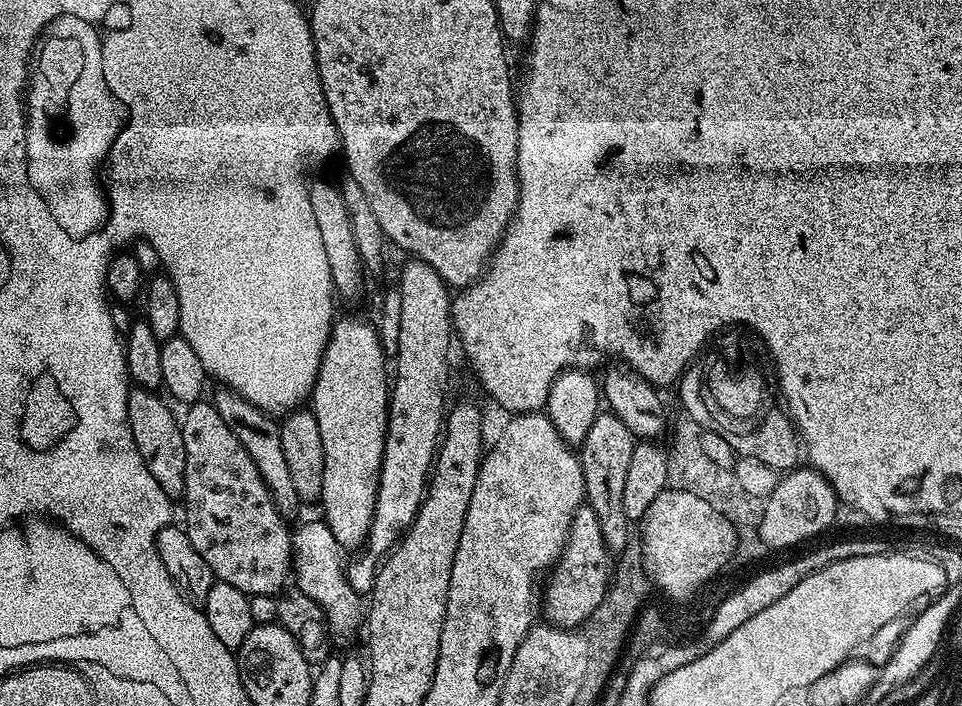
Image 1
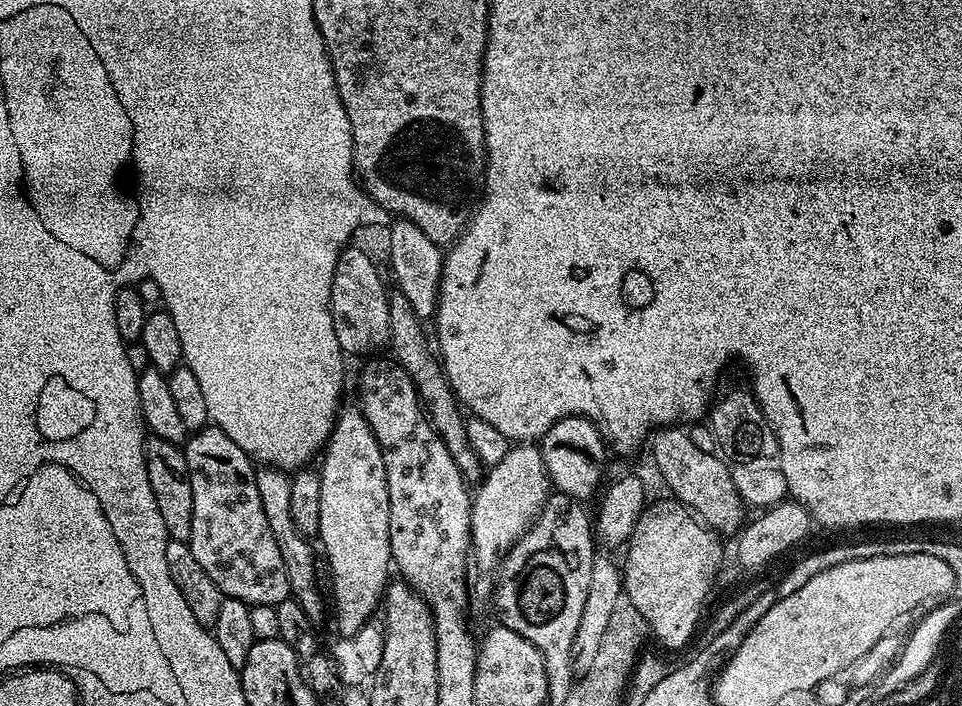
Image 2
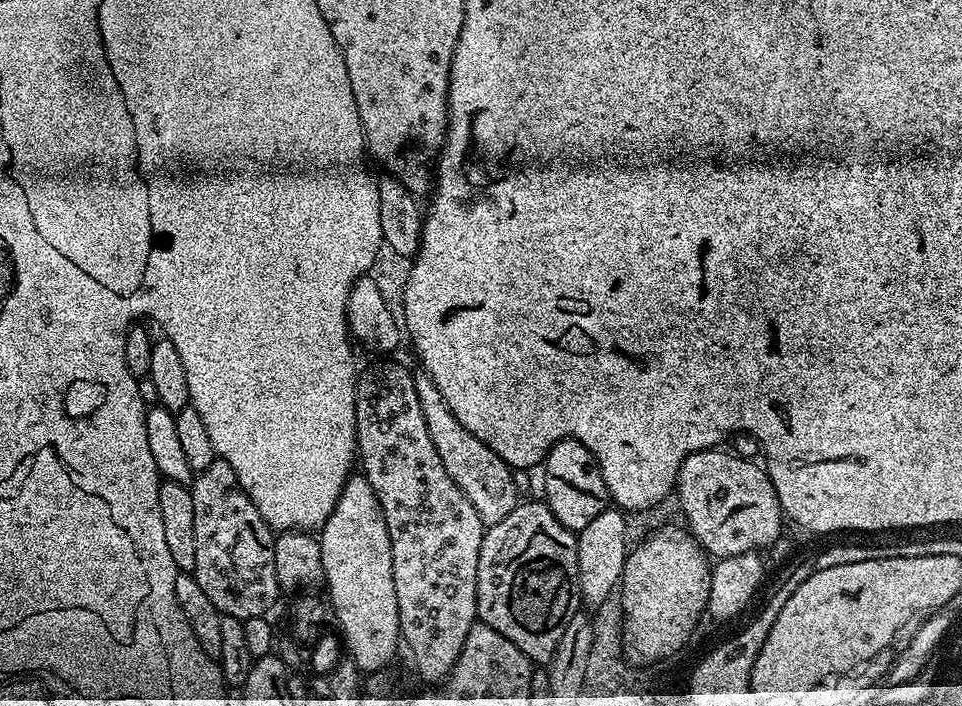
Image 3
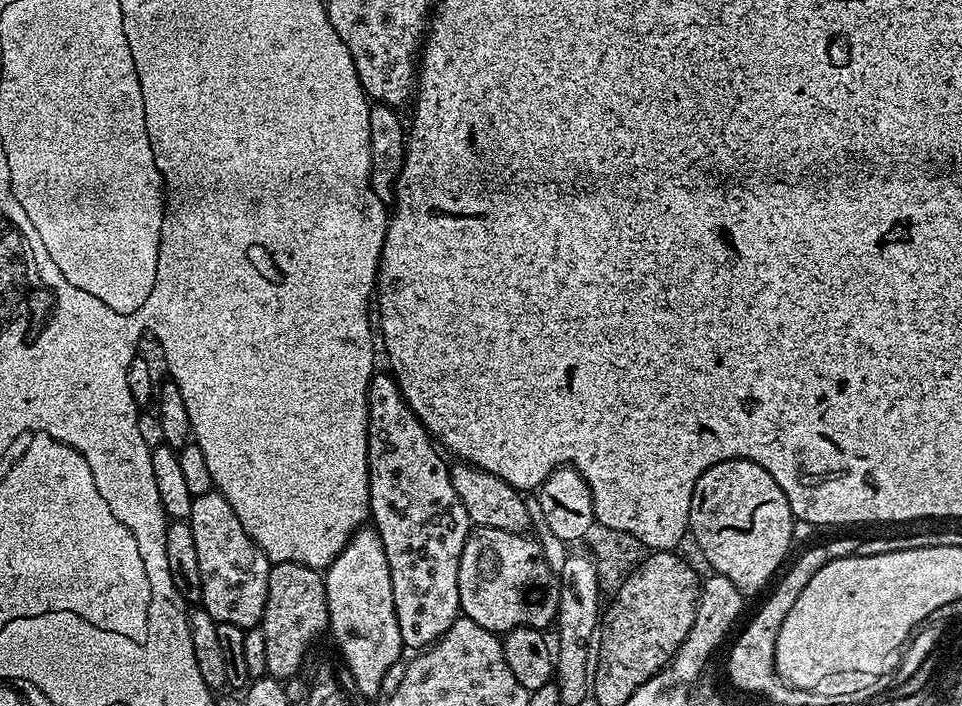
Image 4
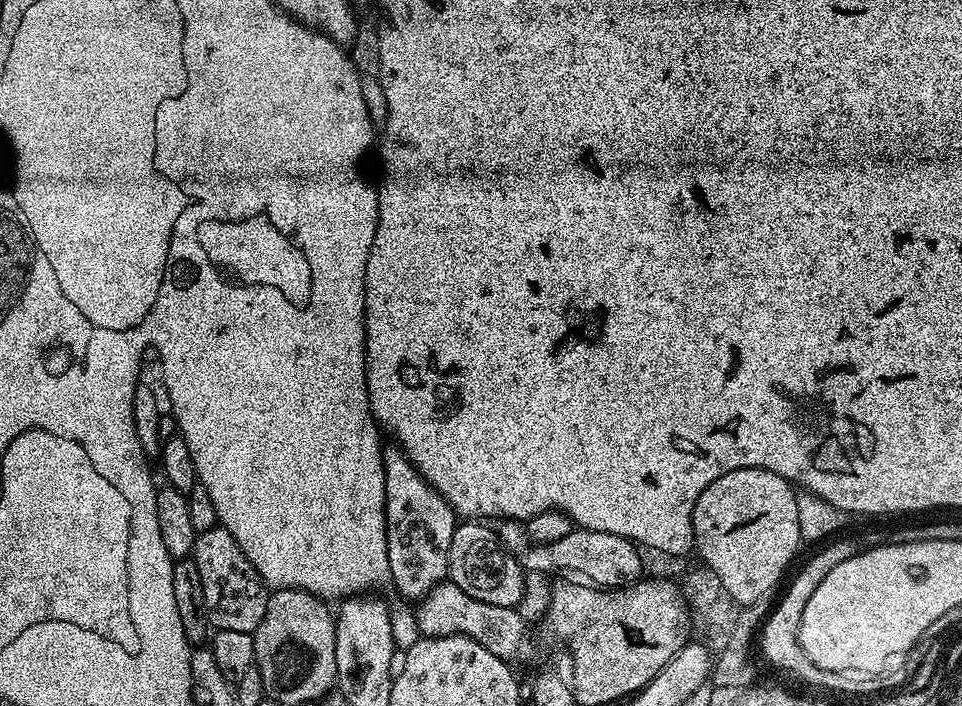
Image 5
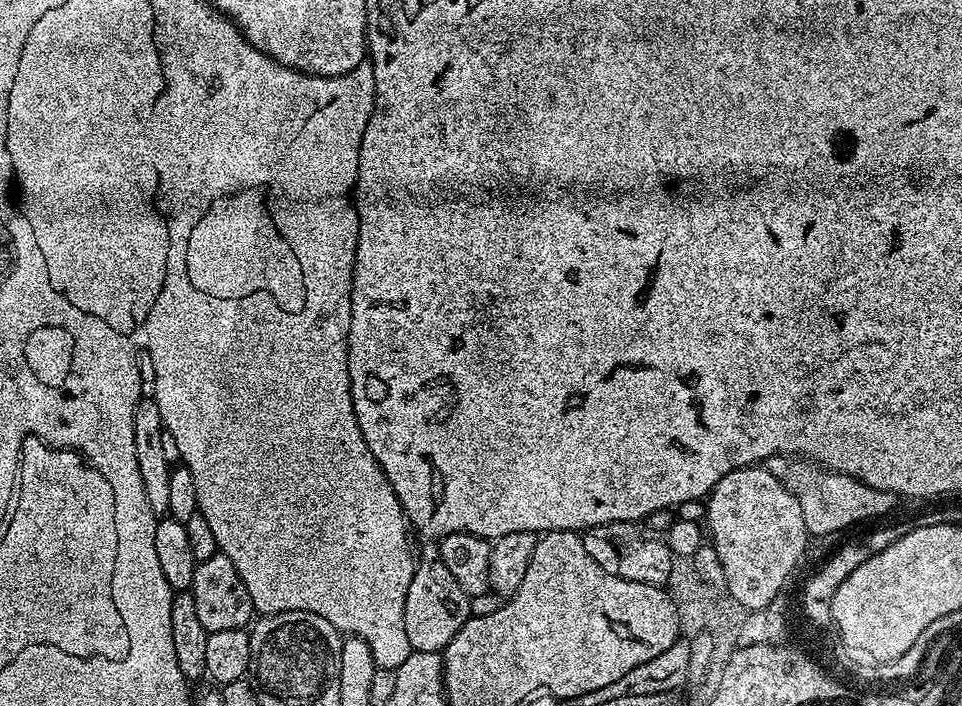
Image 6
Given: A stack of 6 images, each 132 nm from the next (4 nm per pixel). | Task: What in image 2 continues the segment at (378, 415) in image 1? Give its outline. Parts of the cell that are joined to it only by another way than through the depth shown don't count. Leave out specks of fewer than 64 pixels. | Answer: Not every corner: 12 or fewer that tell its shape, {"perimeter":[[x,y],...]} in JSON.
{"perimeter":[[341,407],[322,449],[320,531],[336,626],[390,583],[390,494],[374,430]]}

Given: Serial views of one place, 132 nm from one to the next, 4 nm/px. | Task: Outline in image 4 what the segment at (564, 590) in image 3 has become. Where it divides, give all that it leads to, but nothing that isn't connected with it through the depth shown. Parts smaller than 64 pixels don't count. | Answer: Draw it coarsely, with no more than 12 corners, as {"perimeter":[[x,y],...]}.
{"perimeter":[[473,527],[460,611],[497,634],[547,629],[560,582],[531,535]]}

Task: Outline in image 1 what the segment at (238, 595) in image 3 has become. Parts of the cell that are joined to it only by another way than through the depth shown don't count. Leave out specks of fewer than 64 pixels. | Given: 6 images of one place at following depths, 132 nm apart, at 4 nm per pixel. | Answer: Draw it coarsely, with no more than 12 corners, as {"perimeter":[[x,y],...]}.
{"perimeter":[[212,402],[179,421],[183,527],[219,583],[276,596],[292,532]]}

